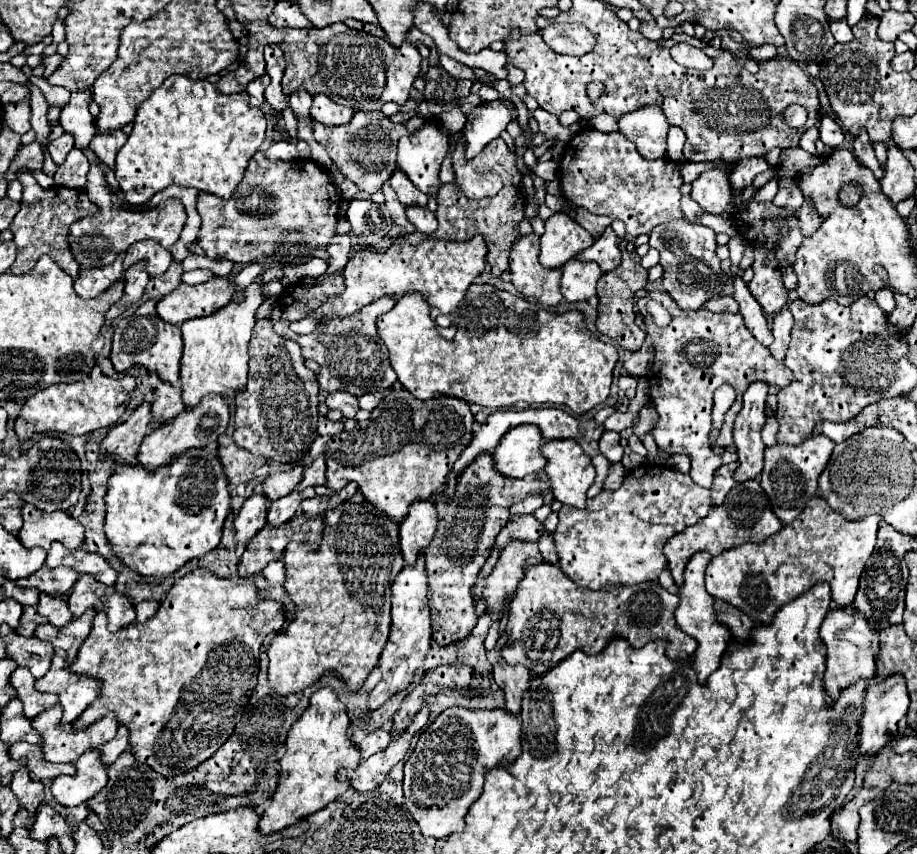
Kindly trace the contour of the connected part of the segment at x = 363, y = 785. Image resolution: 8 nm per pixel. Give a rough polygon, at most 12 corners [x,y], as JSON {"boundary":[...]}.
{"boundary":[[410,725],[388,749],[362,761],[356,771],[339,769],[358,793],[374,791],[406,757],[420,725]]}

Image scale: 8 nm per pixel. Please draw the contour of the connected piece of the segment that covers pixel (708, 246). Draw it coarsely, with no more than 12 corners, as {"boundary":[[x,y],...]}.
{"boundary":[[710,227],[652,231],[662,287],[680,309],[734,295]]}

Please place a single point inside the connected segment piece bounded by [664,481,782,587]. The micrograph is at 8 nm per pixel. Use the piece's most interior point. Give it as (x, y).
(744, 517)

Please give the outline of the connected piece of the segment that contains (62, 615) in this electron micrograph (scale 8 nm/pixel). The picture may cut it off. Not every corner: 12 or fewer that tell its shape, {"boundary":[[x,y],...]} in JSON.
{"boundary":[[40,593],[36,611],[54,627],[72,619],[62,597]]}

